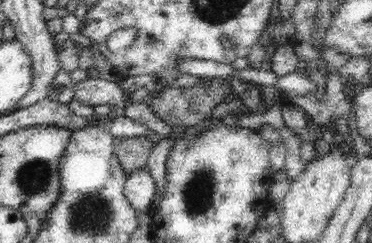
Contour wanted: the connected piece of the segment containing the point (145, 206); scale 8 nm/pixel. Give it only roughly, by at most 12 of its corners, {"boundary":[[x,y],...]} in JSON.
{"boundary":[[147,166],[128,173],[123,193],[139,215],[154,201]]}

